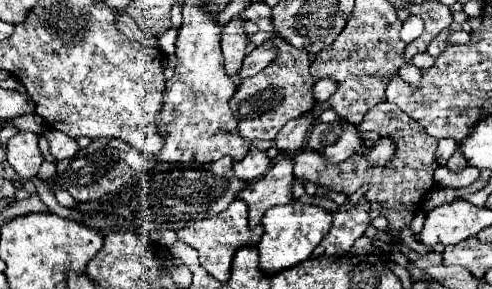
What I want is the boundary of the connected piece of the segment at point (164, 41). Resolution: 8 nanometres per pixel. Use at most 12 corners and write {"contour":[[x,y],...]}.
{"contour":[[169,28],[157,36],[157,42],[165,54],[175,52],[177,30]]}

